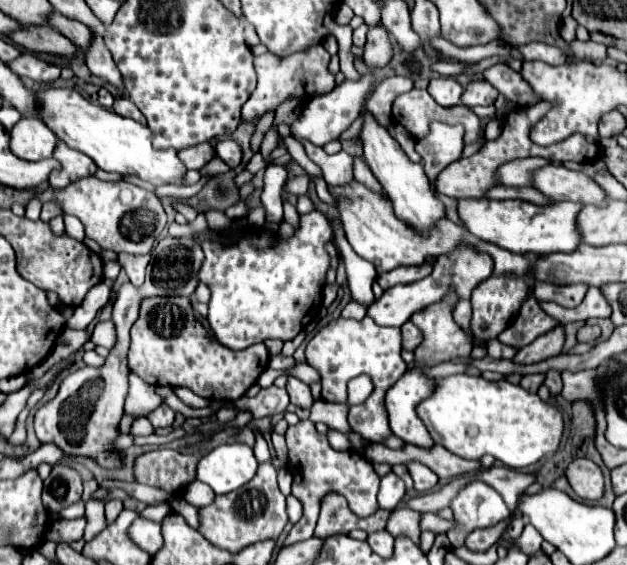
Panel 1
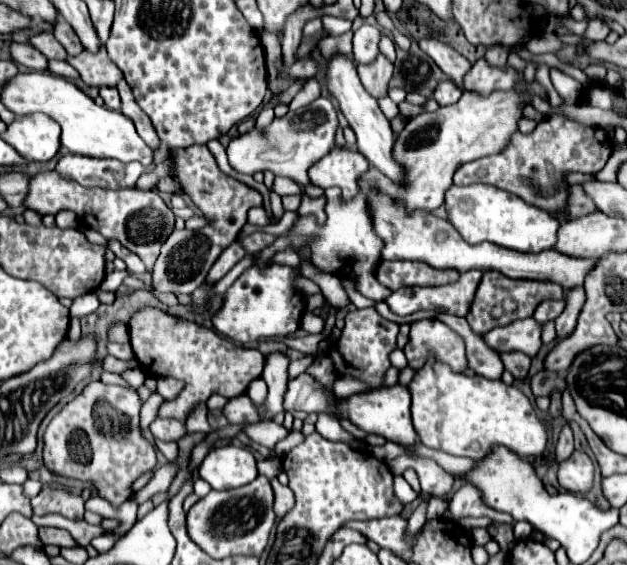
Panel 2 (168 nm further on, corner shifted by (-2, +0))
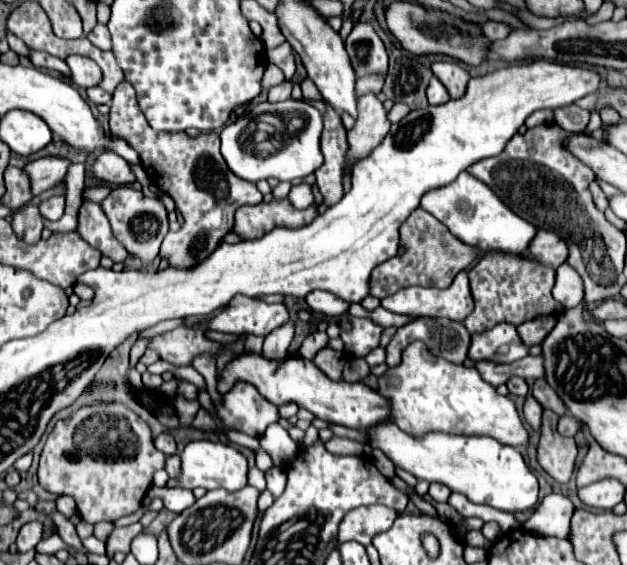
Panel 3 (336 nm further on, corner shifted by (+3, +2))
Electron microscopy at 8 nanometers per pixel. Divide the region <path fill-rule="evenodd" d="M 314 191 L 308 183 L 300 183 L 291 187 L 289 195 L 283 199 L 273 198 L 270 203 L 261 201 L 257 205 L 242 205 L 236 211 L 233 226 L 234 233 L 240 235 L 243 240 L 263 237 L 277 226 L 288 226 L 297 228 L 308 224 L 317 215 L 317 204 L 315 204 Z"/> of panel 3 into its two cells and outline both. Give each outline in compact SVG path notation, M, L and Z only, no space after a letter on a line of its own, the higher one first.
M308 183L294 185L291 187L287 197L290 198L290 201L295 204L299 210L307 209L315 205L314 191L312 190L312 186Z
M287 196L273 198L270 203L261 201L257 205L242 205L236 211L233 231L243 240L256 239L277 226L297 228L308 224L317 215L316 210L317 204L299 210Z

